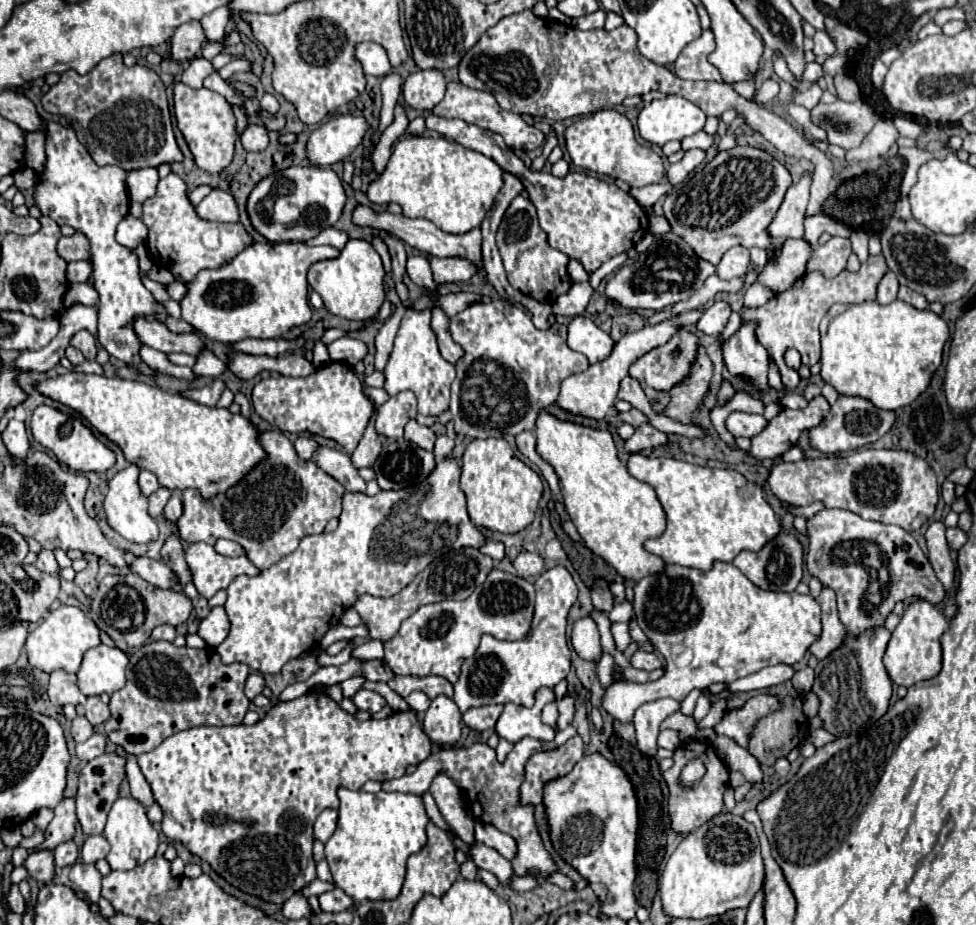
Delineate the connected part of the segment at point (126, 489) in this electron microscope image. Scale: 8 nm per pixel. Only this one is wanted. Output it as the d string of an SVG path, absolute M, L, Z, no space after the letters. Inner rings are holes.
M130 464L128 468L120 470L112 480L110 480L110 490L106 494L104 502L104 512L108 518L108 524L122 534L130 542L150 542L158 538L158 526L156 520L150 518L148 514L148 498L140 494L140 484L138 484L138 474L140 468L136 464Z

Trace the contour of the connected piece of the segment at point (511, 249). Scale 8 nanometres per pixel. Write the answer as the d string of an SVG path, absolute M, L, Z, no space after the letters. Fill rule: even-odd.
M524 194L516 196L510 208L506 210L496 234L496 246L500 250L500 256L508 274L508 282L522 294L532 296L544 304L554 304L558 296L570 290L572 278L568 274L568 256L548 246L548 236L538 224L536 208Z

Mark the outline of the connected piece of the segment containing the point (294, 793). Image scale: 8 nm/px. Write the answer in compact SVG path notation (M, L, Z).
M310 690L300 698L274 704L270 708L270 712L266 712L266 716L260 722L256 722L254 726L246 726L246 724L238 724L238 726L198 726L198 728L178 732L178 734L166 738L156 750L140 754L138 756L138 766L140 766L146 782L152 788L154 800L164 810L162 832L170 840L182 842L192 854L196 854L202 860L210 862L210 866L220 876L224 876L228 882L232 882L240 890L244 890L248 894L254 894L254 896L260 896L260 898L264 898L268 902L274 902L274 904L284 904L294 892L298 892L304 884L308 884L310 880L316 878L316 864L312 860L312 842L314 842L312 826L314 826L316 816L324 808L339 808L340 802L338 796L336 796L338 786L348 786L350 790L360 790L362 784L368 782L368 780L384 782L384 780L392 780L392 778L400 778L400 776L406 774L406 768L410 764L418 764L418 762L422 762L424 758L430 756L430 746L432 746L432 742L424 734L420 722L416 720L416 712L412 712L412 710L394 712L386 720L360 722L358 718L354 718L352 714L342 710L338 706L338 702L334 702L328 694L318 692L318 690Z

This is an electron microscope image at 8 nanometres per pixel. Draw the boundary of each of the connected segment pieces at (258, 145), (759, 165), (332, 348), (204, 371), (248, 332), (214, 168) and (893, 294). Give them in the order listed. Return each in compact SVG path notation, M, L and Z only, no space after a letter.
M250 124L244 132L242 132L242 146L250 152L260 152L268 146L268 132L264 126L258 124Z
M738 146L718 152L702 172L694 174L686 184L672 188L664 200L664 216L672 232L686 240L702 260L716 266L732 246L770 246L772 240L766 228L780 208L790 184L790 172L772 154L754 146Z
M346 336L346 338L340 338L332 344L328 344L328 352L334 362L344 362L346 366L354 366L368 354L368 348L362 340Z
M202 352L200 356L198 356L198 362L196 362L196 366L192 368L196 374L200 374L200 376L210 376L210 378L218 378L224 370L226 370L226 364L220 360L220 358L216 358L212 352Z
M262 242L252 244L220 270L200 270L196 278L188 284L188 294L182 298L182 318L202 336L212 342L238 342L244 338L280 338L294 326L302 326L310 320L312 310L308 304L308 266L316 260L336 258L338 250L332 246L308 246L302 242Z
M178 82L174 86L174 114L178 128L184 134L198 168L206 172L222 172L224 168L230 166L234 158L234 144L238 134L236 134L236 118L232 106L224 96L208 88L192 90L182 82Z
M886 272L886 276L882 278L880 286L878 286L878 296L876 302L878 304L890 304L898 298L898 282L896 282L896 274Z

